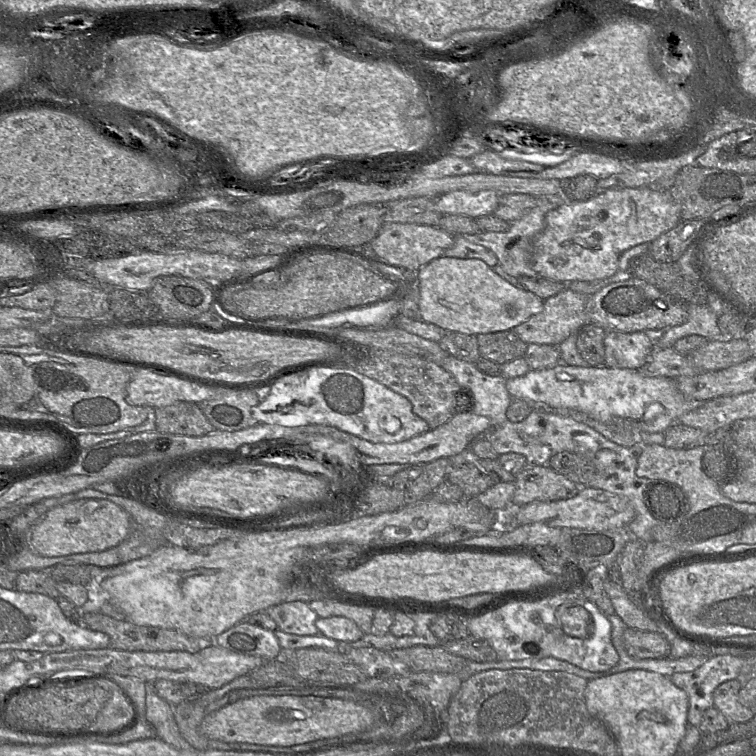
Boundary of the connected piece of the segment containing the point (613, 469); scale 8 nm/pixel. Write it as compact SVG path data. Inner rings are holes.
M450 354L443 359L440 366L455 378L460 387L471 391L472 411L489 419L490 428L485 433L497 454L521 454L530 466L547 465L553 455L562 451L574 452L590 458L598 469L598 478L591 481L589 486L626 498L636 513L635 518L627 526L630 535L643 544L653 542L651 530L658 520L650 513L645 502L646 492L653 480L638 477L636 474L638 459L646 446L642 439L631 447L621 446L587 424L569 416L533 410L527 401L512 398L506 388L506 378L501 375L484 374L475 364L459 360Z

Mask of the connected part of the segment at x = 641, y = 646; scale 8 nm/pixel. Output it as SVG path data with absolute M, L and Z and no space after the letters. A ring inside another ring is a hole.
M627 627L624 645L629 655L639 659L669 657L670 642L659 632L649 632Z

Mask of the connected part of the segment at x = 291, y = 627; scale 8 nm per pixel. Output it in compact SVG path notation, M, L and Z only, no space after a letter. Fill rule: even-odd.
M304 601L281 602L265 610L278 629L296 635L317 635L318 614Z

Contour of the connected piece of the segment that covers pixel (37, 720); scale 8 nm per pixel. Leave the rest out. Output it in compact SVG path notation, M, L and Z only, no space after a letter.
M99 680L78 685L51 686L20 694L11 700L5 723L19 731L88 728L97 733L112 733L126 726L131 717L131 707L118 685L111 680Z

